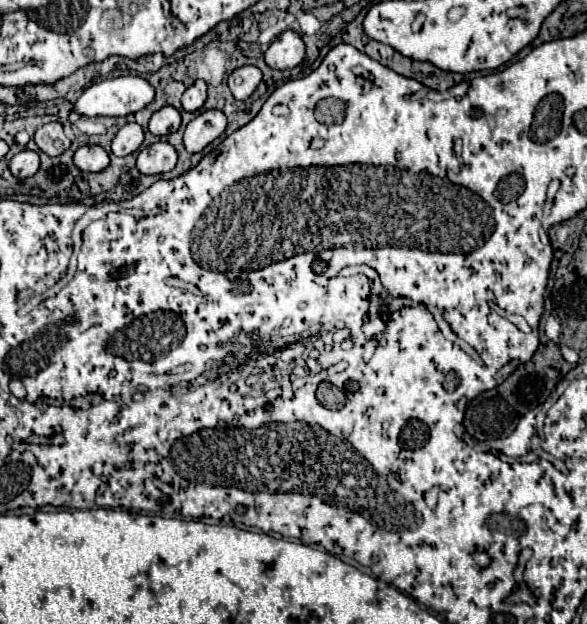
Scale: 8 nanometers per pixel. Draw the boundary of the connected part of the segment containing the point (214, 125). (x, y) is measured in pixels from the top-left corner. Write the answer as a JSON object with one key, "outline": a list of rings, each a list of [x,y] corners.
{"outline":[[[213,108],[213,110],[205,110],[199,116],[195,116],[183,134],[183,144],[187,152],[201,152],[207,144],[211,144],[217,136],[223,134],[227,126],[227,116]]]}

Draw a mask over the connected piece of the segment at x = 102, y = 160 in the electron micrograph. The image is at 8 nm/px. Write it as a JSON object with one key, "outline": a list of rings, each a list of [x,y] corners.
{"outline":[[[97,144],[77,148],[73,158],[75,158],[75,166],[83,172],[101,172],[109,166],[109,154]]]}

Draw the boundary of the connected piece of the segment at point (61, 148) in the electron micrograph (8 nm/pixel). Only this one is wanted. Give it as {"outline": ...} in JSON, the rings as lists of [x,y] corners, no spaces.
{"outline":[[[49,122],[39,126],[35,130],[33,140],[39,146],[39,150],[43,150],[47,156],[59,156],[59,152],[65,152],[71,144],[59,122]]]}

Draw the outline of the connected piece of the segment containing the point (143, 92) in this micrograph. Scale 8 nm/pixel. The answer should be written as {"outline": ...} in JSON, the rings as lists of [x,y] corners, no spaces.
{"outline":[[[141,76],[101,80],[83,90],[75,112],[83,116],[127,116],[145,108],[155,96],[153,86]]]}

